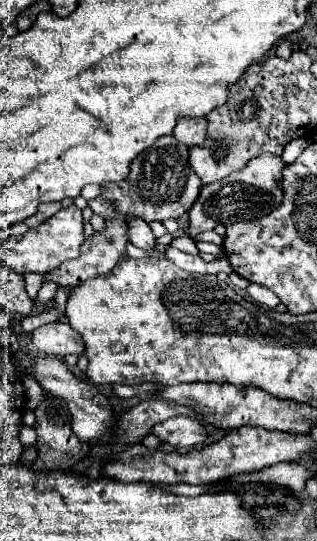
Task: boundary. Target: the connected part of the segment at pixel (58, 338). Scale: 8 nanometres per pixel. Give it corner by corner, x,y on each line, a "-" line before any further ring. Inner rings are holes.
56,321
44,327
38,327
32,333
32,345
42,355
82,355
84,353
84,341
80,333
70,329
66,321

